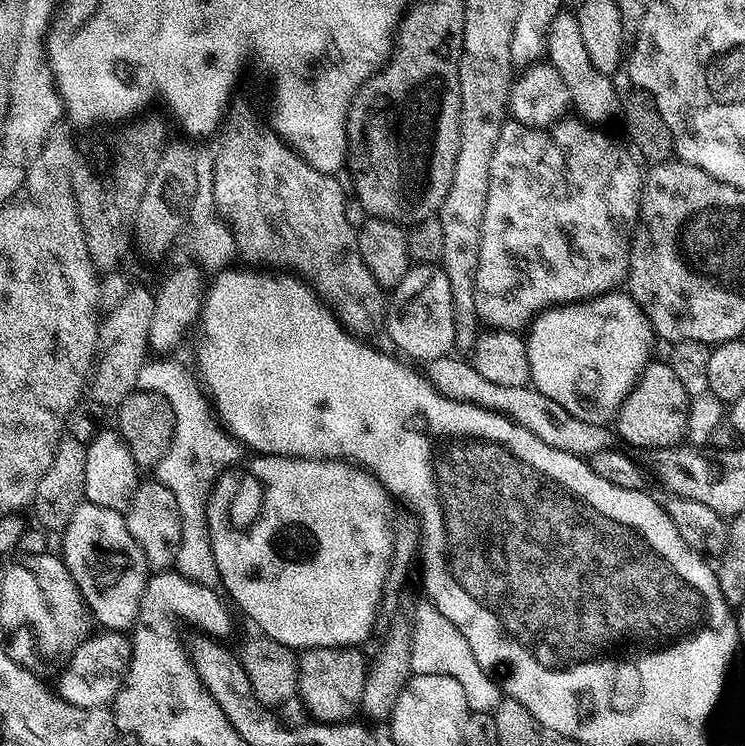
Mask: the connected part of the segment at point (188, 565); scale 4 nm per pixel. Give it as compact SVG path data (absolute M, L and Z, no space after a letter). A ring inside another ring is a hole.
M145 362L138 374L136 387L166 398L176 419L172 445L154 469L155 479L166 486L170 494L174 494L174 499L178 501L178 514L182 518L182 538L176 555L175 571L195 584L215 589L220 584L220 571L216 568L212 539L208 533L208 498L220 473L229 471L232 465L228 464L239 462L242 445L214 415L209 397L197 384L188 376L152 376L152 364Z

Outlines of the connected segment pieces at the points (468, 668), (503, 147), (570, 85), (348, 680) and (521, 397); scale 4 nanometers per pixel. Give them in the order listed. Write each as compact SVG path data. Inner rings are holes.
M431 602L417 603L414 608L416 626L412 630L412 649L410 650L410 662L415 675L422 674L446 674L446 678L454 678L458 686L462 686L462 694L466 694L466 702L473 712L495 713L496 707L502 699L501 689L497 681L489 672L478 666L478 658L474 658L474 650L470 650L470 642L442 614Z
M513 118L505 119L502 134L498 134L498 146L494 146L494 158L490 162L490 190L486 194L486 214L482 218L482 246L478 254L474 290L476 318L481 325L488 324L484 326L492 330L516 334L527 329L541 312L546 312L549 308L590 300L594 296L602 296L605 292L619 289L625 283L628 274L628 255L632 249L630 230L635 229L636 221L640 219L642 168L640 172L641 165L633 160L622 149L611 144L603 131L599 131L596 135L596 144L592 144L588 152L580 152L580 156L572 152L572 156L564 160L564 164L568 164L564 172L560 172L560 168L544 168L544 164L536 168L536 148L532 148L532 128L527 128Z
M562 10L552 17L546 60L555 66L558 74L562 74L562 82L566 82L566 90L570 90L572 108L584 124L600 126L603 120L612 120L615 116L617 119L621 115L622 92L612 85L613 77L602 74L589 61L586 46L582 43L582 30L578 30L578 22L571 11Z
M359 647L309 648L298 656L300 683L298 700L308 707L313 721L321 724L343 724L351 721L360 708L368 664Z
M451 355L443 356L431 361L427 365L426 379L438 394L442 394L448 400L457 400L461 404L473 404L484 408L486 412L496 412L499 416L507 416L513 424L522 426L534 434L534 438L542 438L546 446L550 446L559 452L574 454L581 458L590 458L602 450L613 447L614 432L611 427L594 422L582 422L582 418L574 418L570 410L562 410L558 402L546 398L528 384L522 386L498 386L498 382L489 382L482 378L478 370L467 359L452 360Z

